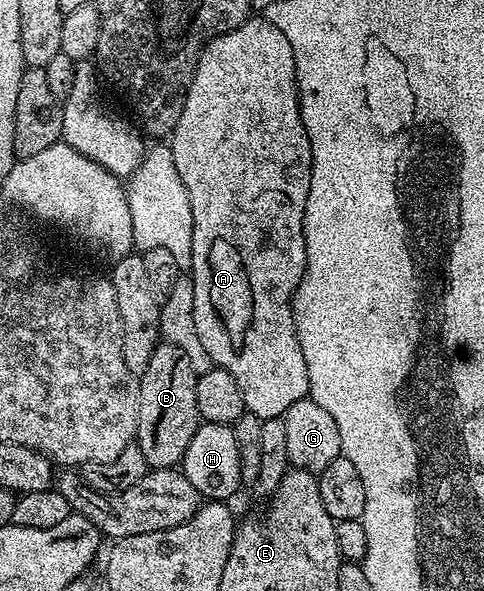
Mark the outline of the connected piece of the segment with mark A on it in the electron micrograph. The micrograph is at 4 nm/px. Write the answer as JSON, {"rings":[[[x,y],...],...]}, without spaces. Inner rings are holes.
{"rings":[[[249,17],[242,25],[216,35],[205,43],[200,59],[196,63],[192,83],[188,86],[182,117],[178,117],[178,125],[174,125],[172,130],[170,146],[174,157],[174,169],[178,169],[178,177],[182,177],[182,185],[186,189],[186,197],[190,197],[192,210],[190,278],[194,289],[194,328],[197,329],[198,340],[212,358],[213,364],[226,369],[226,373],[234,377],[238,385],[238,393],[242,393],[244,410],[254,413],[254,417],[262,421],[281,418],[286,413],[286,409],[294,405],[294,401],[308,395],[308,366],[306,357],[302,357],[302,345],[298,345],[292,312],[292,295],[302,281],[306,269],[304,210],[306,197],[310,193],[310,169],[312,168],[310,137],[306,137],[306,129],[302,125],[300,116],[300,94],[296,88],[294,49],[290,49],[290,41],[286,41],[282,29],[278,29],[267,17],[260,17],[260,19]]]}

